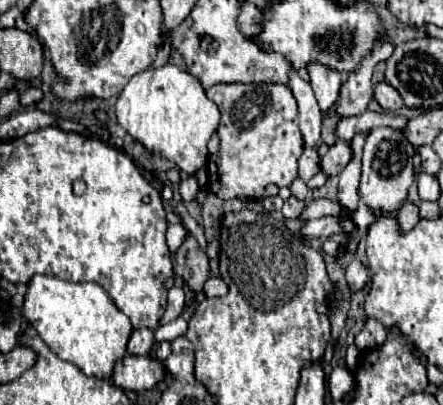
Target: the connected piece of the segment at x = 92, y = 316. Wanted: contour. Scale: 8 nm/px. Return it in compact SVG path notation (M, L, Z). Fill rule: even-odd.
M34 275L28 283L22 313L60 359L74 363L88 377L108 379L116 359L126 355L132 323L96 283L68 283L52 275Z

